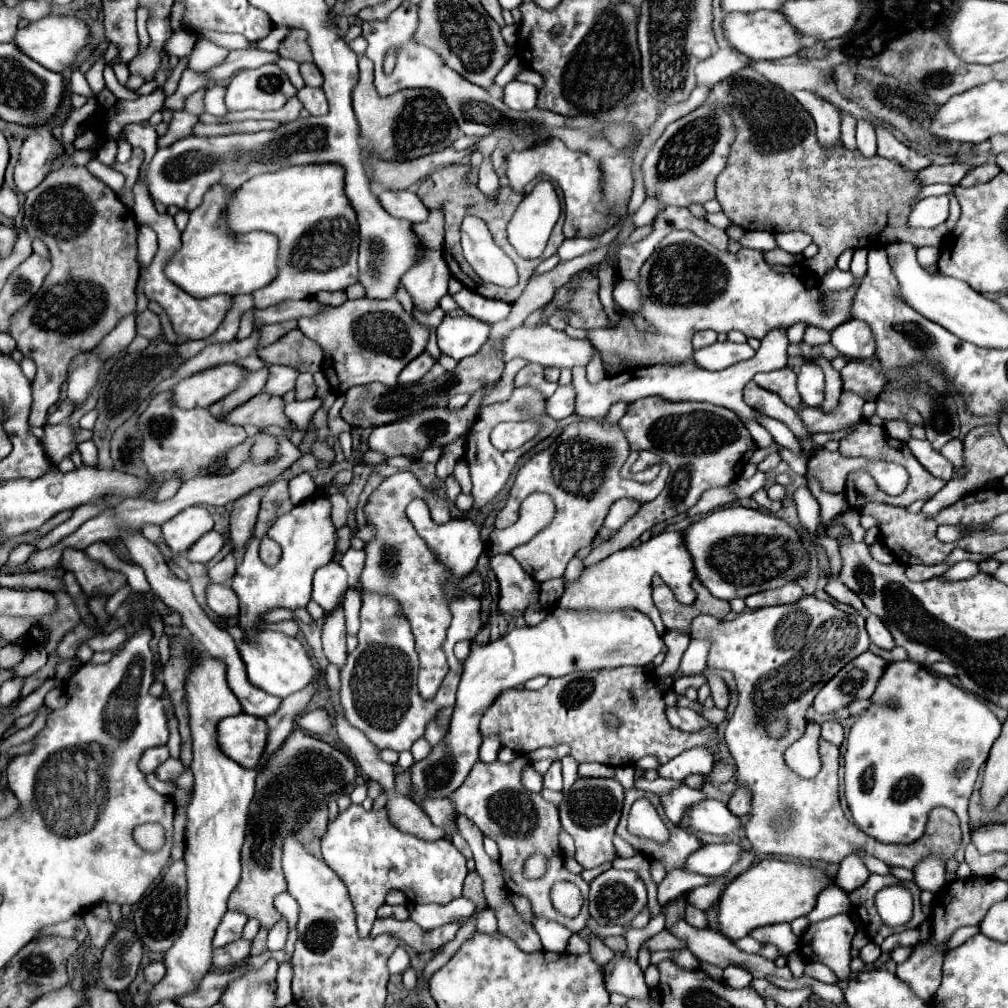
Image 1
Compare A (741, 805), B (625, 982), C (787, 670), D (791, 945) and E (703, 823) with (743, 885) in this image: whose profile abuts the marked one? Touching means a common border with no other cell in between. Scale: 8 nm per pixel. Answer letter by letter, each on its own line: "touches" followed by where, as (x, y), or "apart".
A: apart
B: apart
C: touches (776, 856)
D: touches (769, 924)
E: apart

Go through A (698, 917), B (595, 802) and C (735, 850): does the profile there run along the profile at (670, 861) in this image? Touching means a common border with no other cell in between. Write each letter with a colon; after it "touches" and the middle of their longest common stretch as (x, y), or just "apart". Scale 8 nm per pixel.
A: apart
B: touches (621, 812)
C: touches (692, 852)

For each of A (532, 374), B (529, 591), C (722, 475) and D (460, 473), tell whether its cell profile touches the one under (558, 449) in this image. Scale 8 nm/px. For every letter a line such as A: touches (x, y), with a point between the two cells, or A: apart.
A: apart
B: touches (523, 569)
C: touches (624, 433)
D: apart

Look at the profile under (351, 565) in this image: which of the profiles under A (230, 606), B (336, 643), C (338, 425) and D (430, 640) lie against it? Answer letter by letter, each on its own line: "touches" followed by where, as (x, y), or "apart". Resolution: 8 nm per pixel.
A: apart
B: apart
C: apart
D: touches (362, 568)

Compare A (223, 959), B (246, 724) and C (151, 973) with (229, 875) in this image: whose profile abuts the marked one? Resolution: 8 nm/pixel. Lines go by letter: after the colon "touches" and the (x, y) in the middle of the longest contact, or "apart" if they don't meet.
A: touches (211, 956)
B: touches (224, 752)
C: touches (163, 975)

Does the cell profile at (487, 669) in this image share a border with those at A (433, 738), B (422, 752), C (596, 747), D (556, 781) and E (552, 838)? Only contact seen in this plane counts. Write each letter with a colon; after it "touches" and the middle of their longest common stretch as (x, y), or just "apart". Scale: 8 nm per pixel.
A: touches (447, 729)
B: touches (426, 756)
C: touches (597, 669)
D: apart
E: touches (464, 780)

